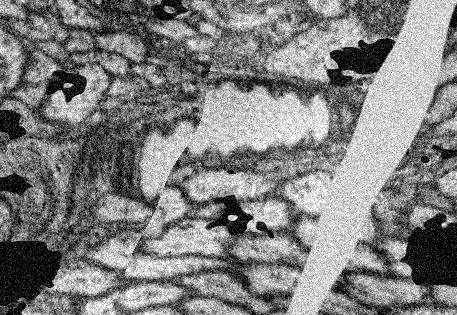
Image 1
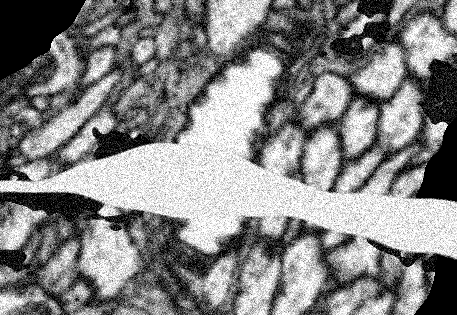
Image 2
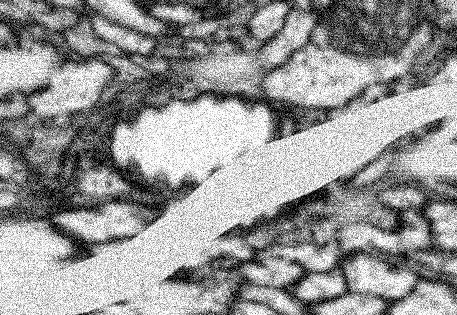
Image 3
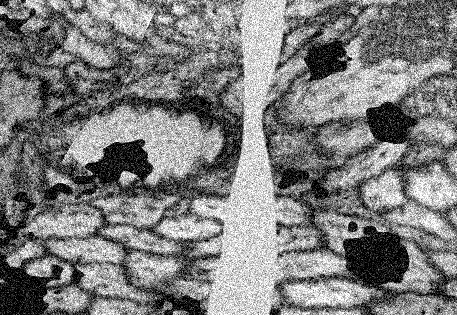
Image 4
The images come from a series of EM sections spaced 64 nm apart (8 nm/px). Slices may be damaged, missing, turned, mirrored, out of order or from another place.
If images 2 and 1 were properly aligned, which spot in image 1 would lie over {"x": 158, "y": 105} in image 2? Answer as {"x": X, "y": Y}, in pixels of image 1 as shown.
{"x": 168, "y": 83}

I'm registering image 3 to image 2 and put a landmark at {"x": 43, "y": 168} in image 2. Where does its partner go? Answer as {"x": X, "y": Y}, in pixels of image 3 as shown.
{"x": 83, "y": 8}

